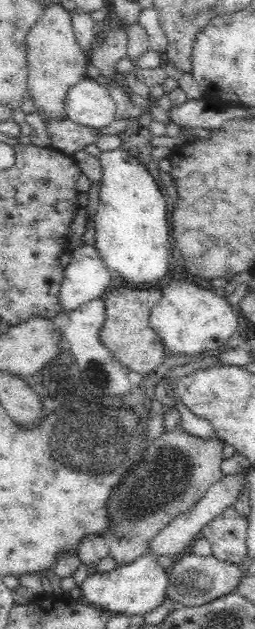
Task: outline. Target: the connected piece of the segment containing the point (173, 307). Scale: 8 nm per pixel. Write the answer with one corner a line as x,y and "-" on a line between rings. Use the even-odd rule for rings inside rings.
173,279
167,287
161,289
160,301
151,309
150,325
166,349
173,354
183,354
192,357
205,357
205,353
214,354
229,341
233,341
233,333
237,331
237,309
232,307
226,296
216,295
213,289
203,289
189,281

